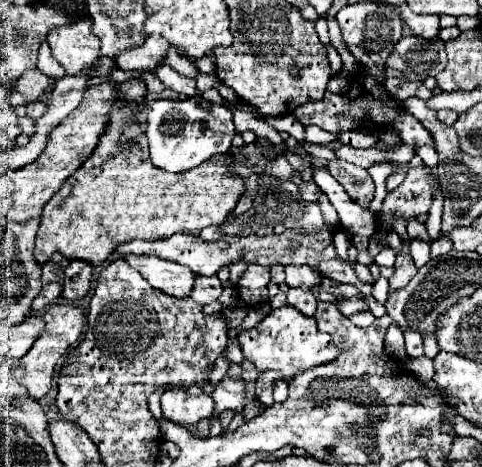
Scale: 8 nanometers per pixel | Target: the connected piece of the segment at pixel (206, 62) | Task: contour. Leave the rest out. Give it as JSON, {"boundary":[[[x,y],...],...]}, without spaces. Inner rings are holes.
{"boundary":[[[207,52],[205,56],[201,56],[199,60],[193,62],[197,66],[199,72],[215,72],[215,58],[213,58],[213,52]]]}

